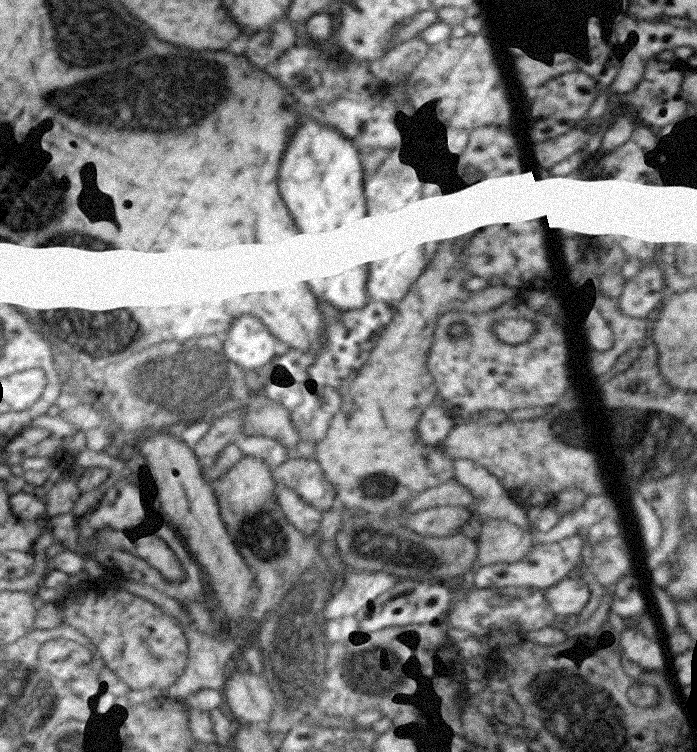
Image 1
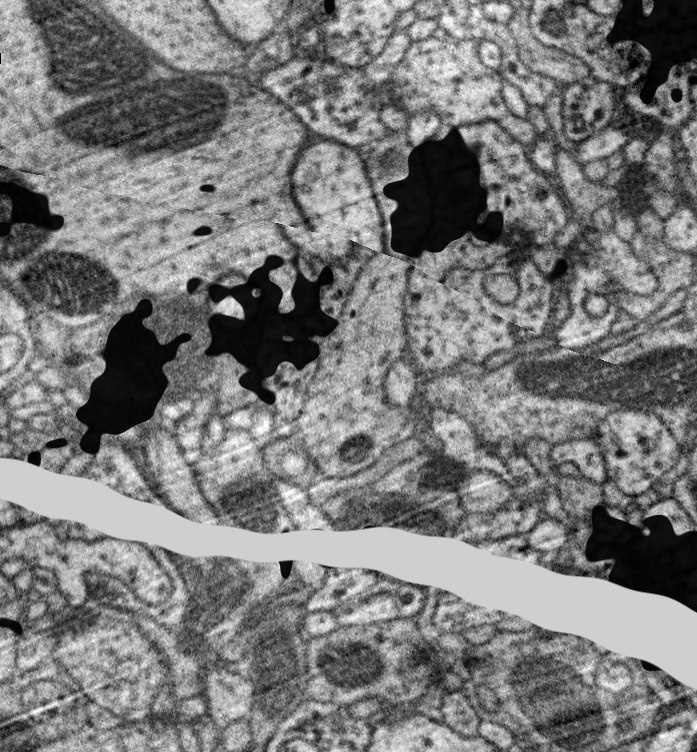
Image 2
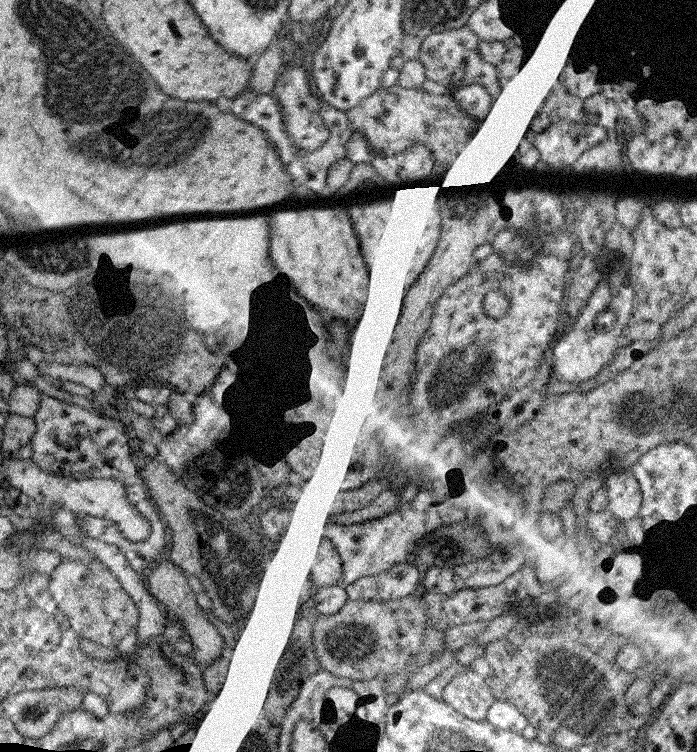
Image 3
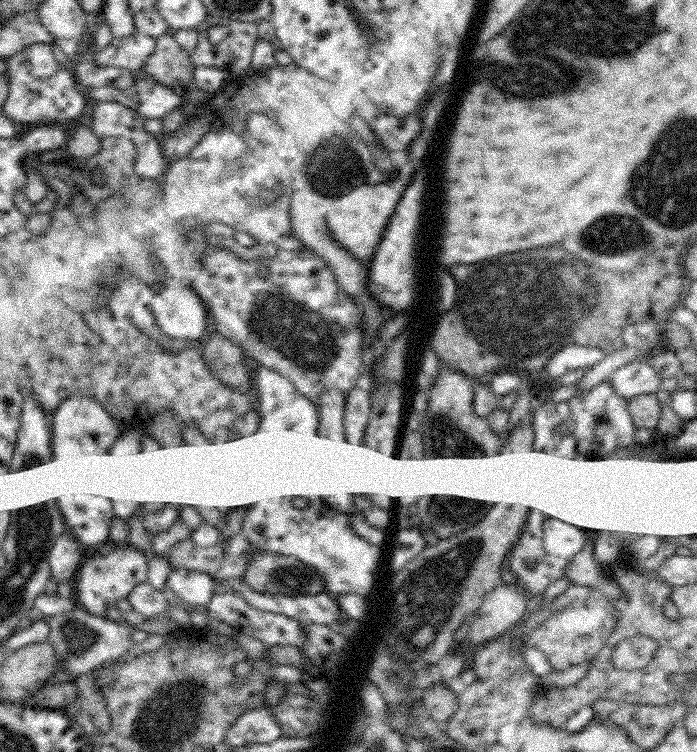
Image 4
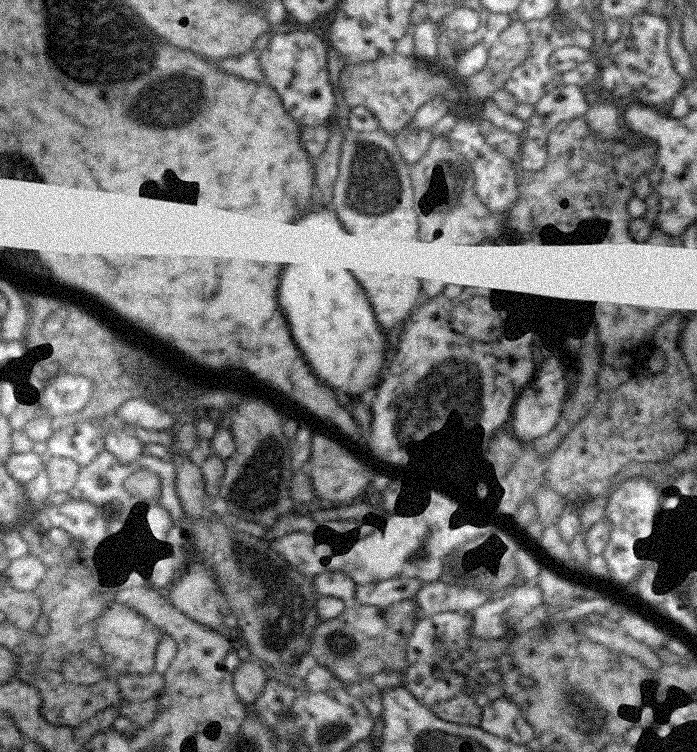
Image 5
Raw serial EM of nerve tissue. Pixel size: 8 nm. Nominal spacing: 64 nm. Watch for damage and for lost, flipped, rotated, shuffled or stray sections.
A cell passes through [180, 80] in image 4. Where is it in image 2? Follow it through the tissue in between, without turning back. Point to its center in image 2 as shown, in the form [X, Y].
[563, 68]

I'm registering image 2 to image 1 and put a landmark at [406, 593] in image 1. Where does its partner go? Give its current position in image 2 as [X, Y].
[381, 592]

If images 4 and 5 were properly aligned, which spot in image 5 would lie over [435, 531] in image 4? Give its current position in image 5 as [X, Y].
[274, 530]

